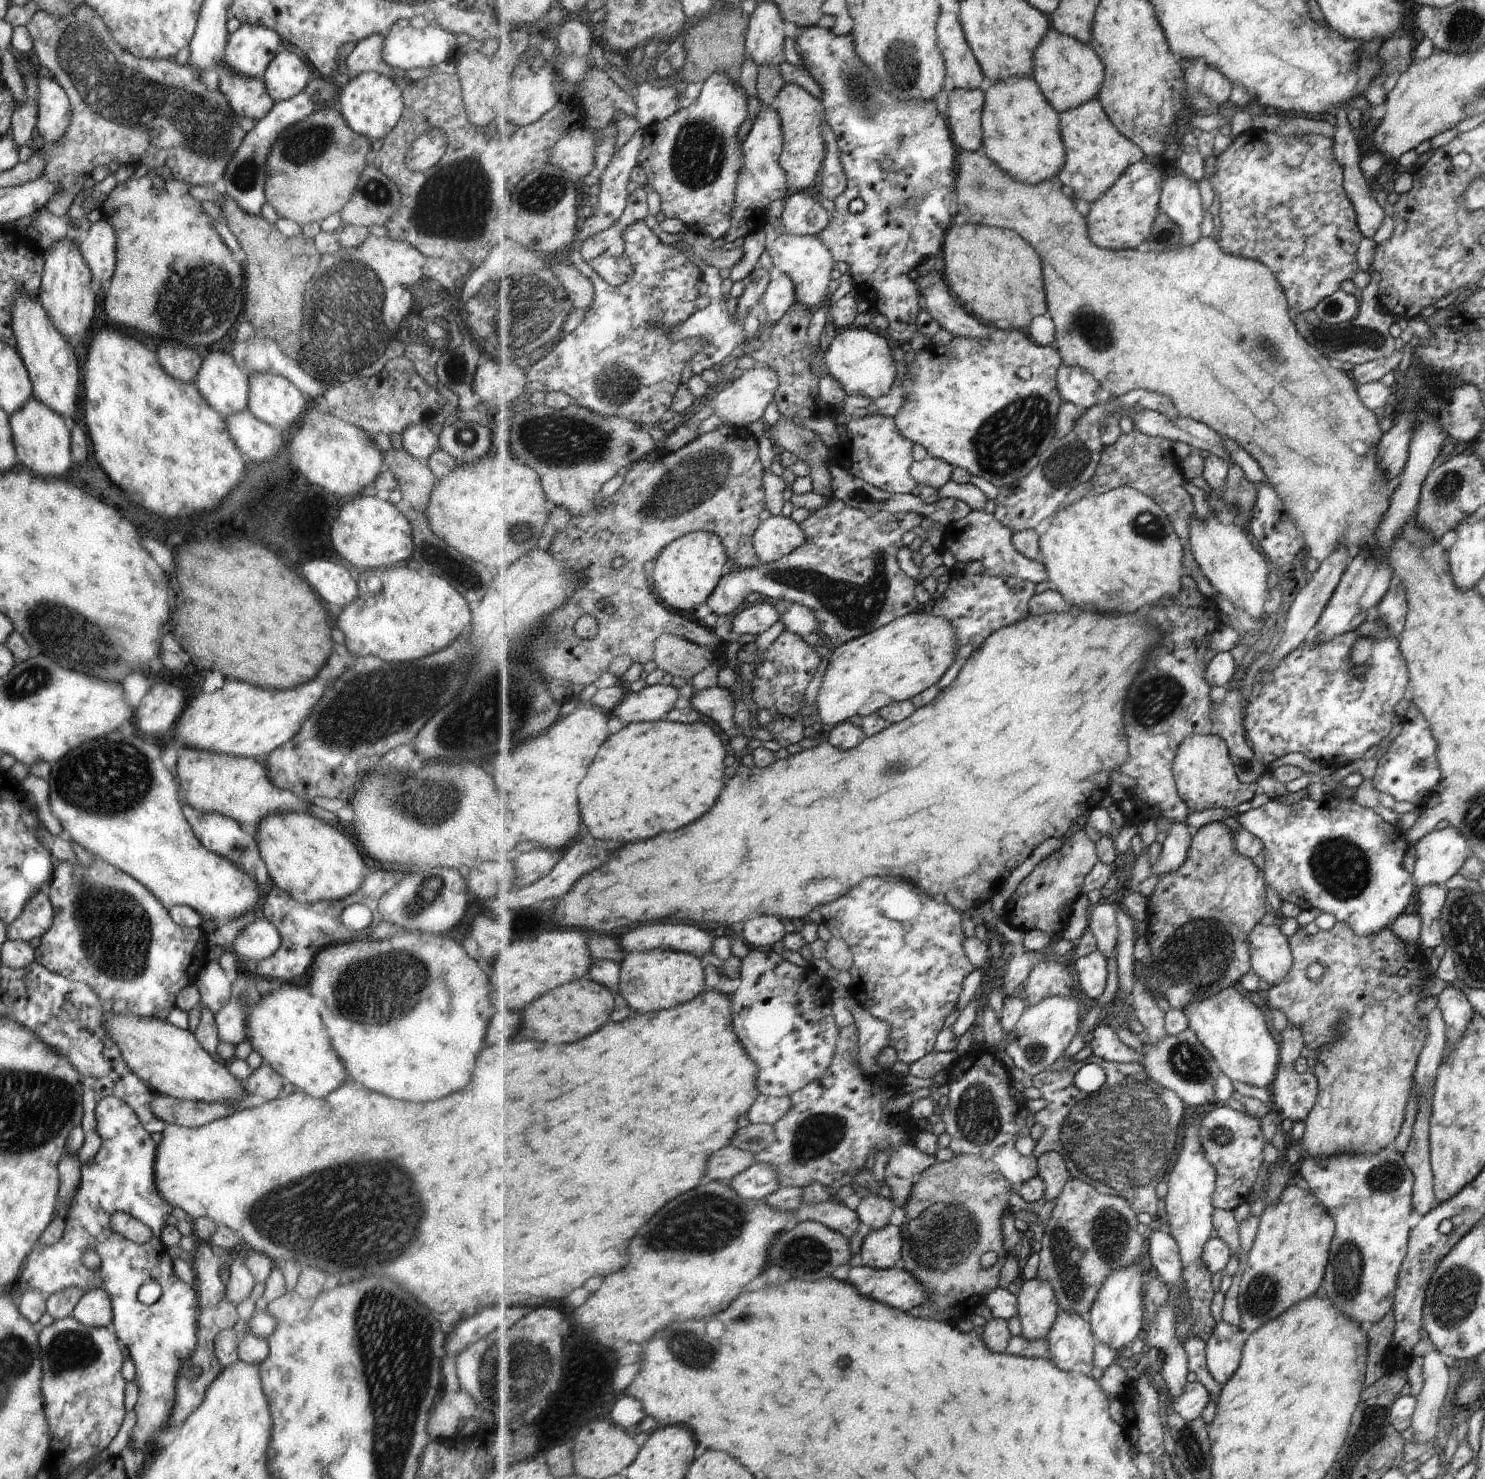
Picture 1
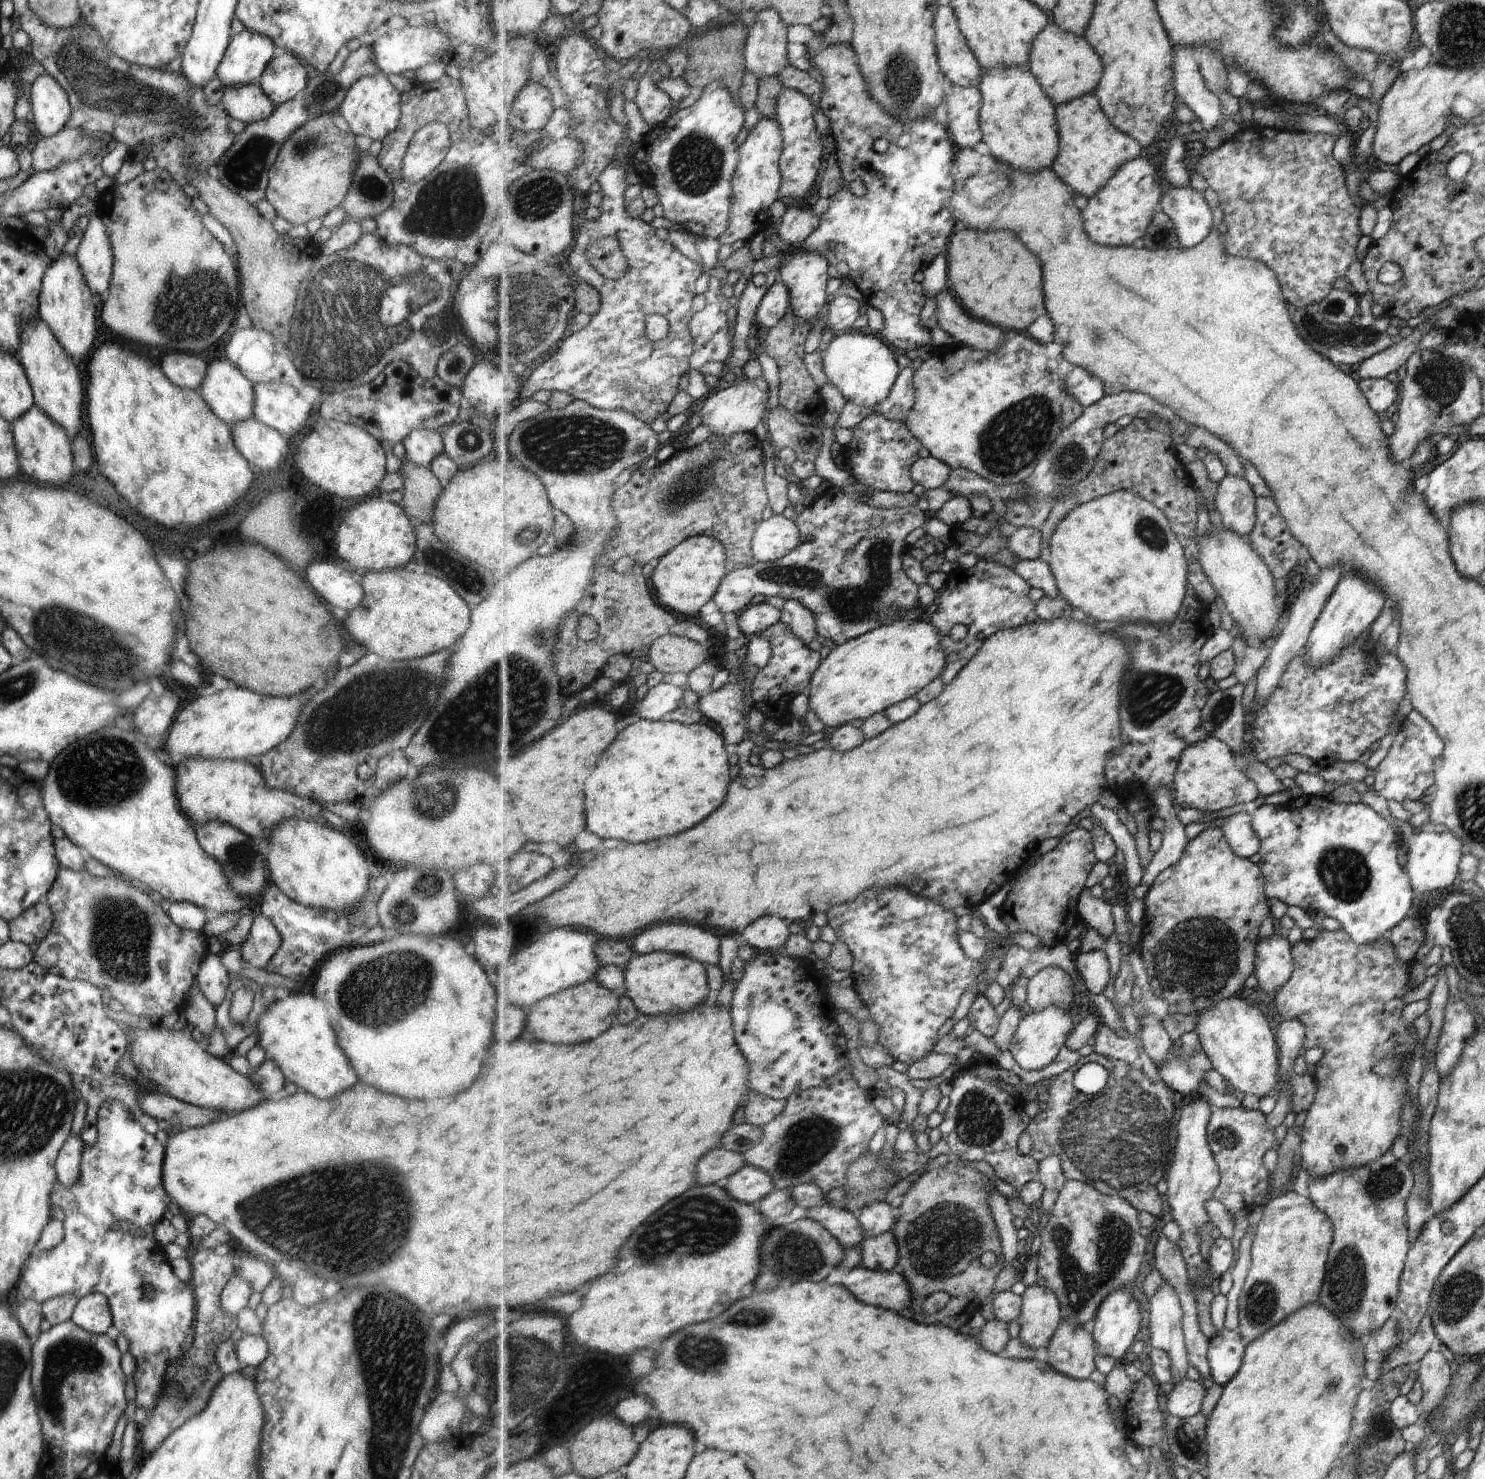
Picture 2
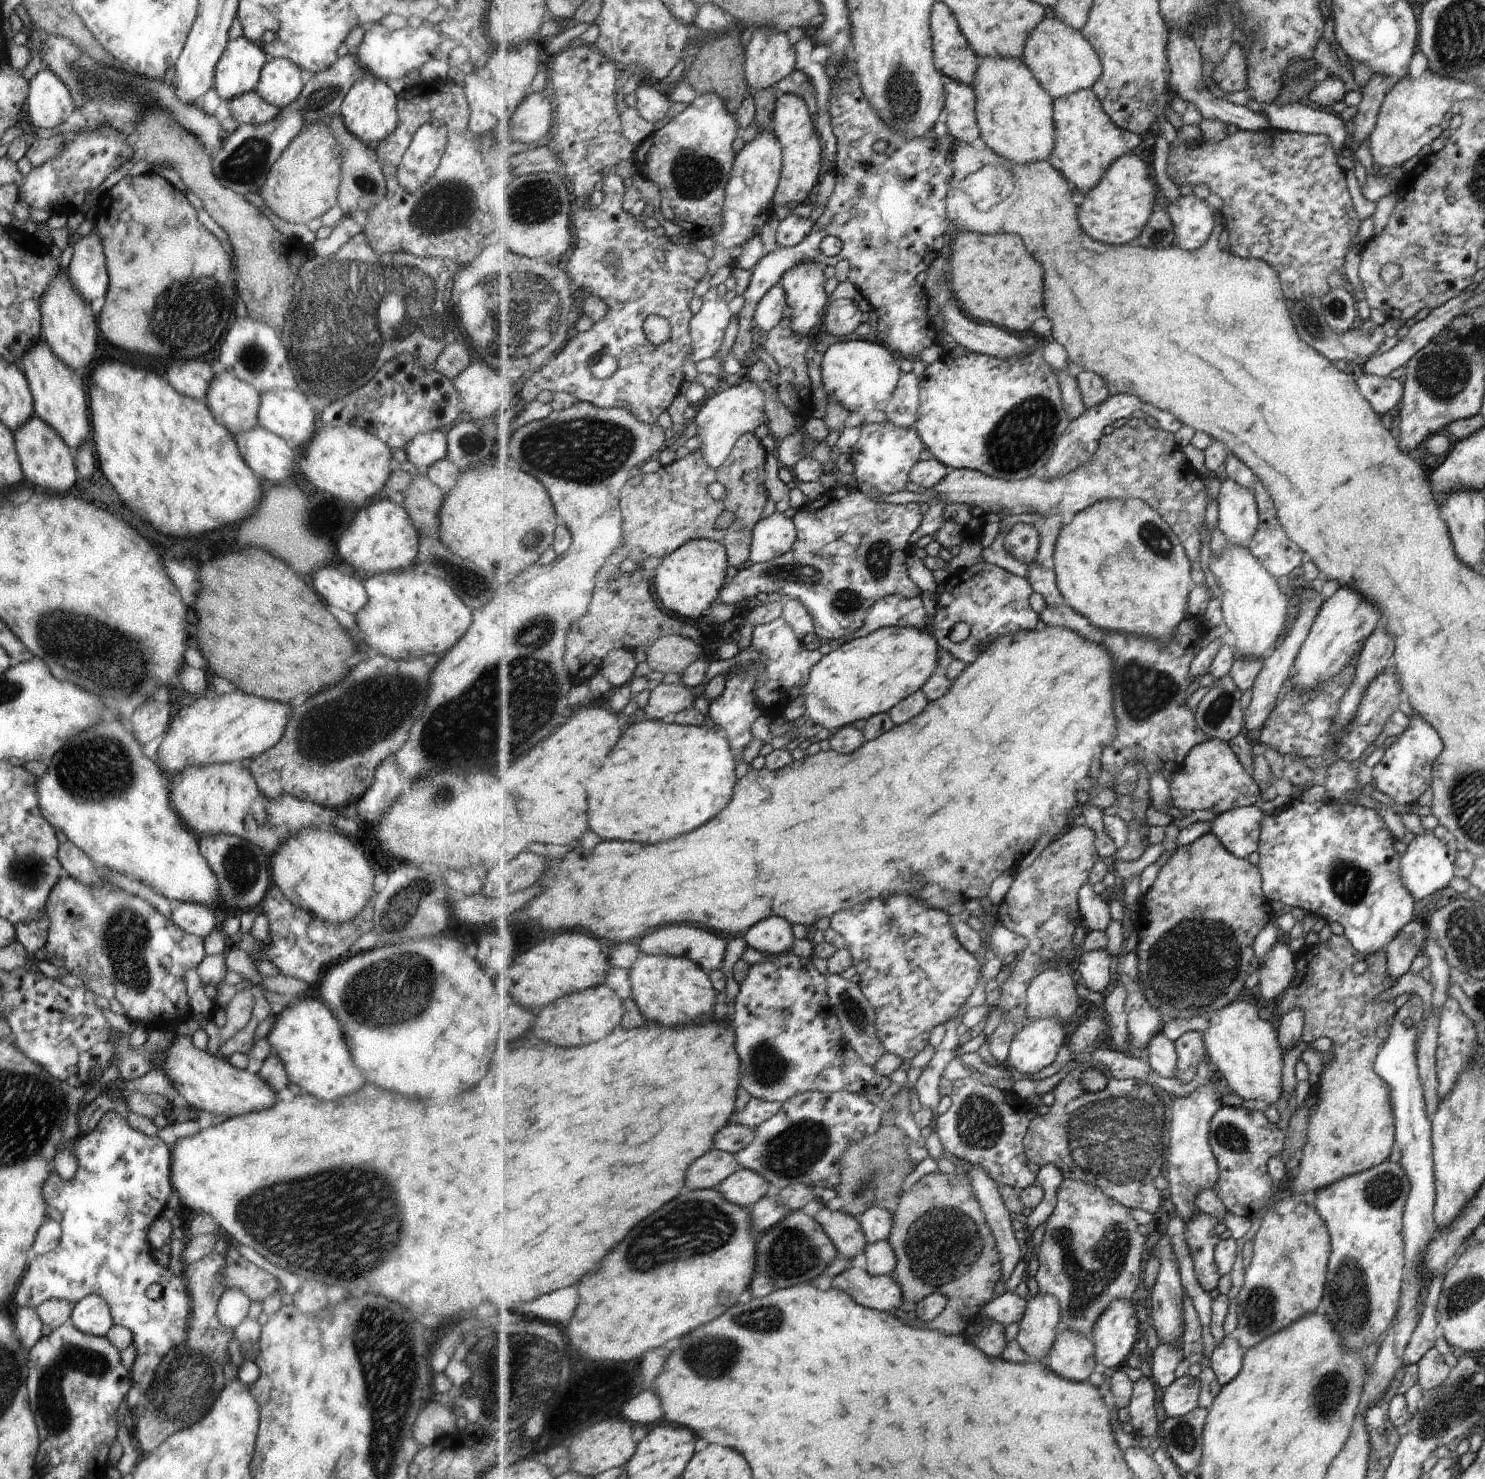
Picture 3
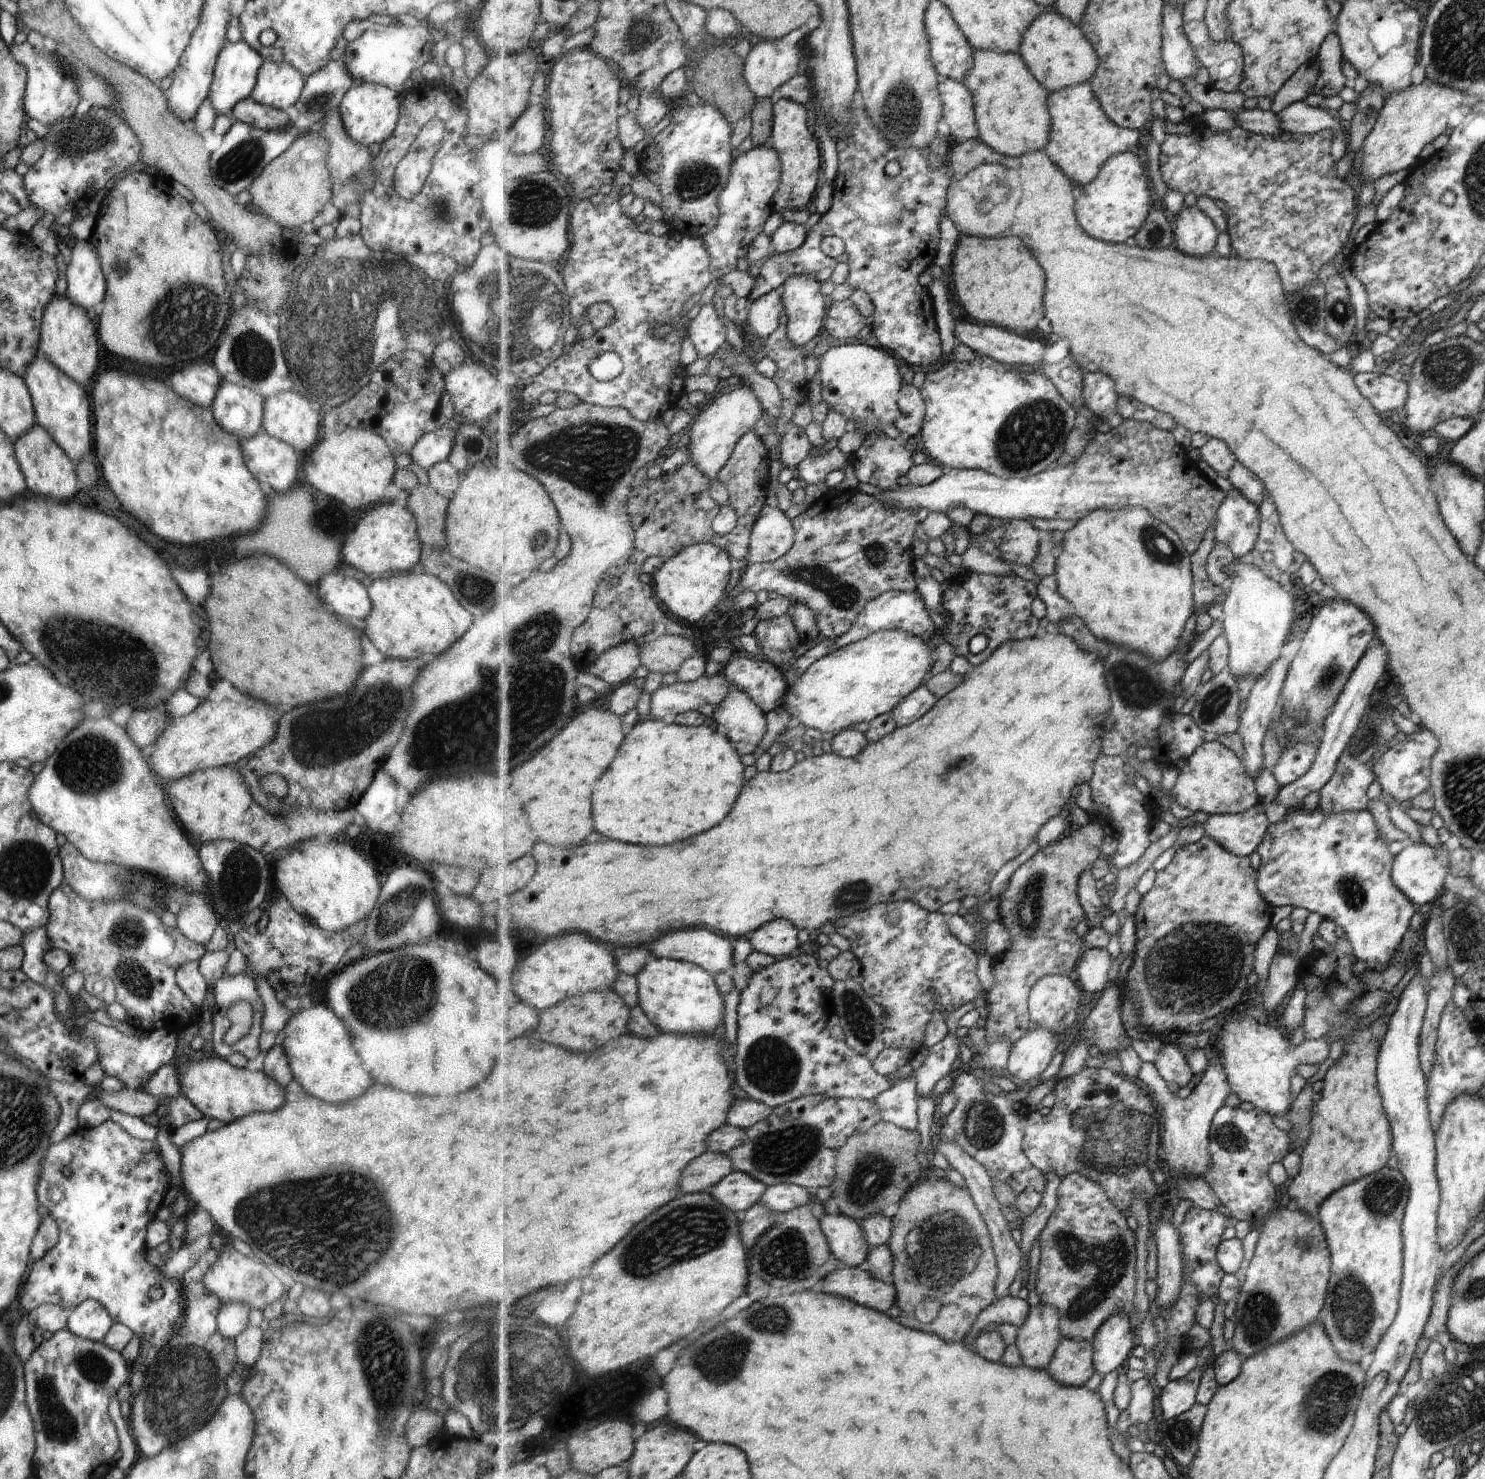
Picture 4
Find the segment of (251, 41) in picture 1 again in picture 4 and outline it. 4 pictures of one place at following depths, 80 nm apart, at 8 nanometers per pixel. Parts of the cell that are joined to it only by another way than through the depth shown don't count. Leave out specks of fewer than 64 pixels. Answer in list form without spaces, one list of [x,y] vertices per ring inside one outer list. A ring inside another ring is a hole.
[[[244,39],[230,43],[220,51],[209,95],[216,116],[250,96],[257,83],[259,68],[265,60]]]

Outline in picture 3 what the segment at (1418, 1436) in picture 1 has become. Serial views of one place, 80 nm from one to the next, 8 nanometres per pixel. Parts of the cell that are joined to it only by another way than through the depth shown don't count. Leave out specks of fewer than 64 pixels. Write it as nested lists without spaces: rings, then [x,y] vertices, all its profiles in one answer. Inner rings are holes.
[[[1435,1346],[1422,1356],[1417,1365],[1419,1368],[1419,1381],[1417,1383],[1424,1393],[1440,1386],[1448,1378],[1451,1371],[1451,1368],[1444,1361],[1443,1355]]]

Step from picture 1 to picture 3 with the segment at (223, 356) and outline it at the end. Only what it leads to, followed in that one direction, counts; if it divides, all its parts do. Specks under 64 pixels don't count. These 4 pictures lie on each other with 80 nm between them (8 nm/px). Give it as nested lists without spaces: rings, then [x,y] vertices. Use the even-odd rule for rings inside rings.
[[[216,367],[204,401],[214,418],[234,434],[258,425],[261,394],[251,384],[240,380],[234,371]]]

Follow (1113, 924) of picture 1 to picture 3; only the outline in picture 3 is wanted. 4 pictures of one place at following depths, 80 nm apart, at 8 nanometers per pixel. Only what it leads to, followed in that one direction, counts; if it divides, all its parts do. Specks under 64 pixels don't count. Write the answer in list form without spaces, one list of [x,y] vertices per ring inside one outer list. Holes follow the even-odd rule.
[[[1090,882],[1081,888],[1080,899],[1085,928],[1106,932],[1114,920],[1110,914],[1110,903],[1094,890],[1094,885]]]

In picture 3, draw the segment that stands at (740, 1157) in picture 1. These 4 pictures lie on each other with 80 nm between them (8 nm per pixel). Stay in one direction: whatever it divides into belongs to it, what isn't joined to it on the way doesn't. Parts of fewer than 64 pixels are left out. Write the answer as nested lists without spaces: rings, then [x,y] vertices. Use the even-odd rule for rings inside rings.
[[[715,1148],[698,1159],[691,1168],[687,1180],[688,1190],[716,1189],[741,1168],[737,1153]]]

